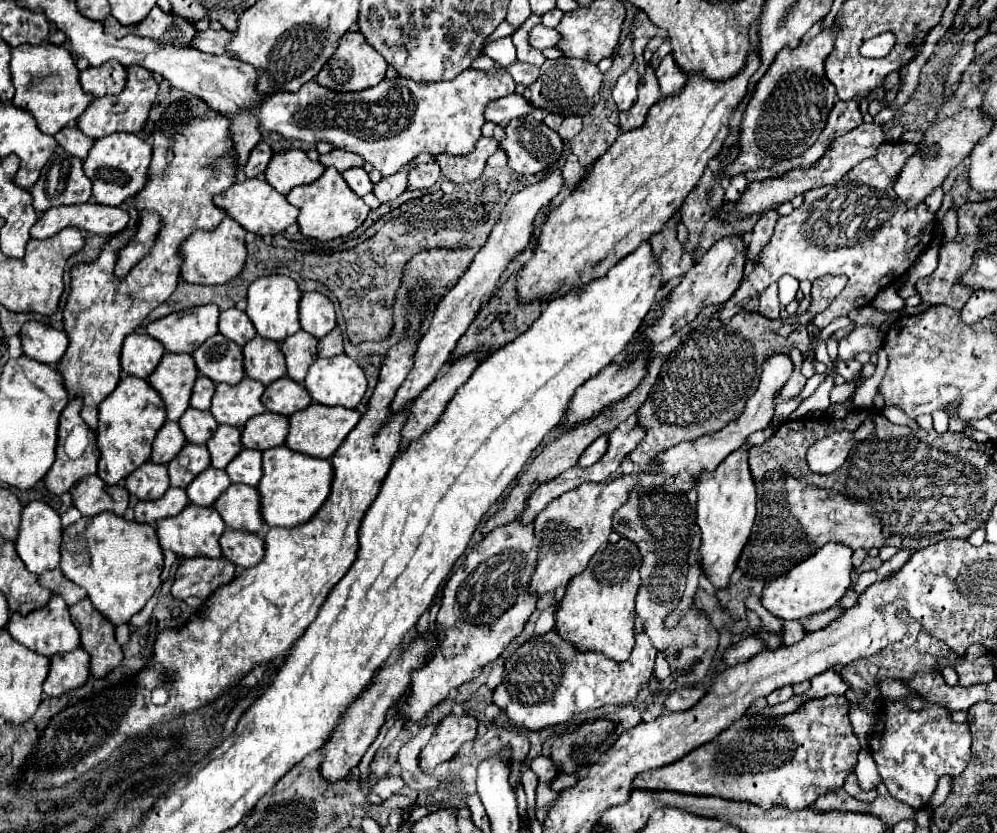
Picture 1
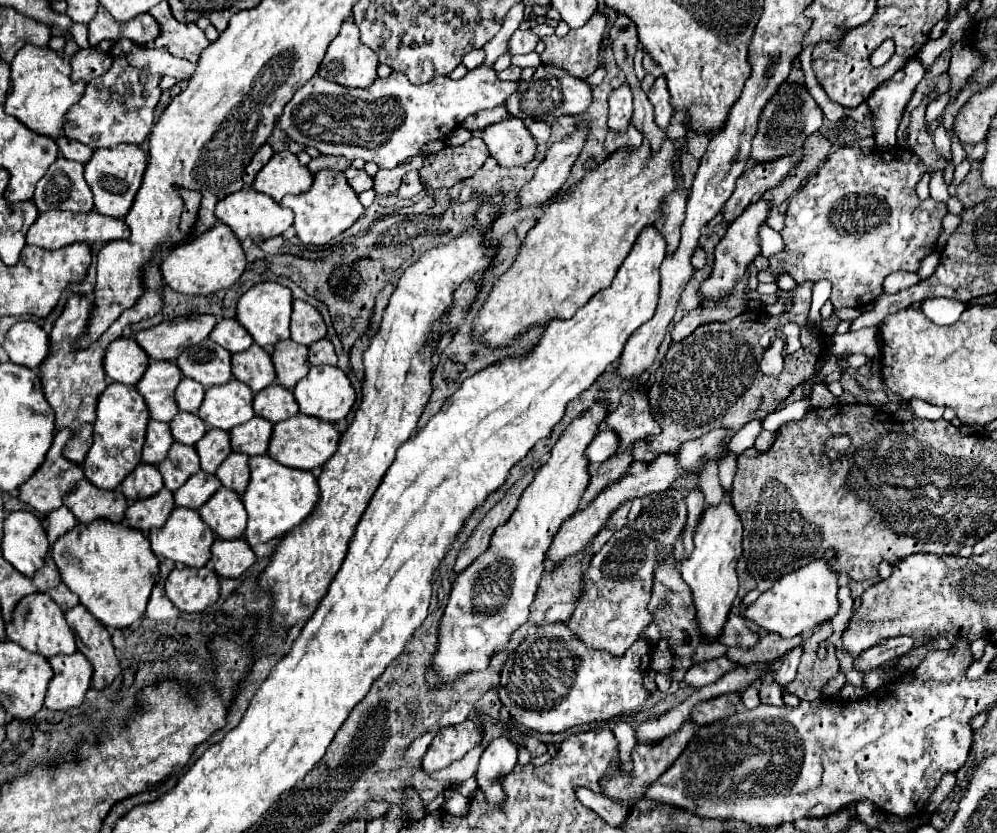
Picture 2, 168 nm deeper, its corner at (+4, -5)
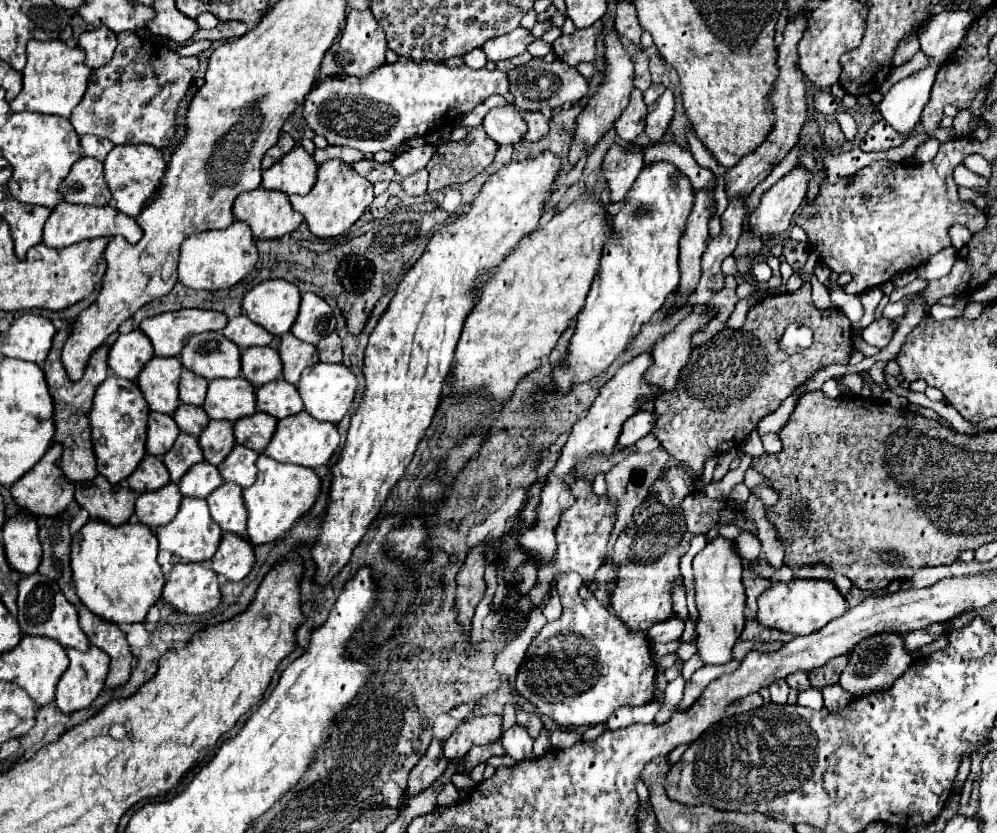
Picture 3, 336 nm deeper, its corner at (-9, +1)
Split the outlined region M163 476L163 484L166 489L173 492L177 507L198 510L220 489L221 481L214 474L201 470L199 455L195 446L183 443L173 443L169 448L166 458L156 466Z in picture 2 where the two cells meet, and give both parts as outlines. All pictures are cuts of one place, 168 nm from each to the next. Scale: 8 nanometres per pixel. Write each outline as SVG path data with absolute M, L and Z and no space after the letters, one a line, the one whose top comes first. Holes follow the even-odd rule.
M173 443L166 458L156 466L163 476L163 484L171 492L177 491L187 479L201 470L195 446Z
M200 470L173 492L177 507L198 510L220 489L221 481L214 474Z

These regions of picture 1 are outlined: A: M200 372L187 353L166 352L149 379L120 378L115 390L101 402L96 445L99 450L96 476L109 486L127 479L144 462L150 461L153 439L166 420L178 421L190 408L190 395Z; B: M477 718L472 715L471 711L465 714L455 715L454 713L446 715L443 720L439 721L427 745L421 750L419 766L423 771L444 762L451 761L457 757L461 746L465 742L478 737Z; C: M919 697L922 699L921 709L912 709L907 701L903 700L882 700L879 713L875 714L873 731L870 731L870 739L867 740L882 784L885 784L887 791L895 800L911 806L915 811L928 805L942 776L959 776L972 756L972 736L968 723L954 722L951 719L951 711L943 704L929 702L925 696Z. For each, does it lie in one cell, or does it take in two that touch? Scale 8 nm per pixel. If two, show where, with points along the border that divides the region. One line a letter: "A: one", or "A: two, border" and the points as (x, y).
A: two, border (148, 379), (148, 383), (157, 392), (162, 401), (166, 419)
B: one
C: one

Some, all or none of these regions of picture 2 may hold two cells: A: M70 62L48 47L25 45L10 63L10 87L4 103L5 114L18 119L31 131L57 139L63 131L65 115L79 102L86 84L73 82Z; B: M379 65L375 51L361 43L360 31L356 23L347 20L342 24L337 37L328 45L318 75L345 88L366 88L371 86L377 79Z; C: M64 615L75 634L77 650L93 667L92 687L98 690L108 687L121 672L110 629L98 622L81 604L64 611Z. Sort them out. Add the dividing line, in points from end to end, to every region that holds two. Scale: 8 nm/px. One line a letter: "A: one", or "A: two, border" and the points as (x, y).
A: one
B: one
C: one

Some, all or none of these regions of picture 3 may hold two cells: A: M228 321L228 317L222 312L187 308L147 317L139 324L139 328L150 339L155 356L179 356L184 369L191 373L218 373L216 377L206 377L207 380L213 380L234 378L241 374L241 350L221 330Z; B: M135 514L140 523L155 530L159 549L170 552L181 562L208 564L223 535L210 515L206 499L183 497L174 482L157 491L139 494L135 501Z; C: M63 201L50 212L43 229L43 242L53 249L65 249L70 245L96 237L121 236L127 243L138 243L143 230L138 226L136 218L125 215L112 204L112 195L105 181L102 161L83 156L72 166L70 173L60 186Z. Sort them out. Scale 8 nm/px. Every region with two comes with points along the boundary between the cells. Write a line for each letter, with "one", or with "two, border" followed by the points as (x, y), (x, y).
A: two, border (220, 330), (205, 330), (196, 333), (182, 346), (179, 356)
B: two, border (183, 497), (175, 515), (168, 522), (154, 529)
C: two, border (63, 201), (95, 205), (111, 203)

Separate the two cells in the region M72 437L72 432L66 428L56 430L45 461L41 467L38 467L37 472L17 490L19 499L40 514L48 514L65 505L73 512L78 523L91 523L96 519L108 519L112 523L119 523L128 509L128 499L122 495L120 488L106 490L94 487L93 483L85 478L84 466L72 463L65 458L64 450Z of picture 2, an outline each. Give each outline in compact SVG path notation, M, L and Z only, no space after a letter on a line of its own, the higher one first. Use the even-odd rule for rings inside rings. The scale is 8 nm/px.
M66 428L56 430L53 444L47 451L45 461L41 467L38 467L37 472L17 490L21 502L26 503L40 514L48 514L62 507L64 496L68 495L77 486L77 483L85 478L84 466L79 463L72 463L65 458L64 450L72 437L72 432Z
M84 478L64 496L63 505L73 512L78 523L91 523L96 519L119 523L128 509L127 500L120 488L101 489Z

